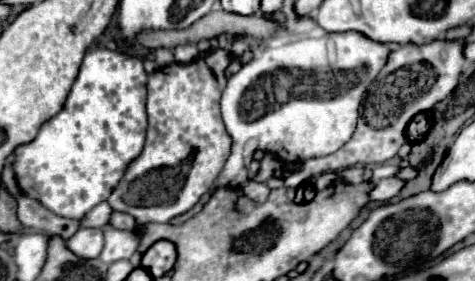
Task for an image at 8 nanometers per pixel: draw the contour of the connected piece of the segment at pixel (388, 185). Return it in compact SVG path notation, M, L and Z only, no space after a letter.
M390 177L390 179L380 179L374 187L374 191L370 193L370 199L374 201L388 201L392 199L394 195L400 193L400 189L404 187L404 179L398 179L398 177Z

